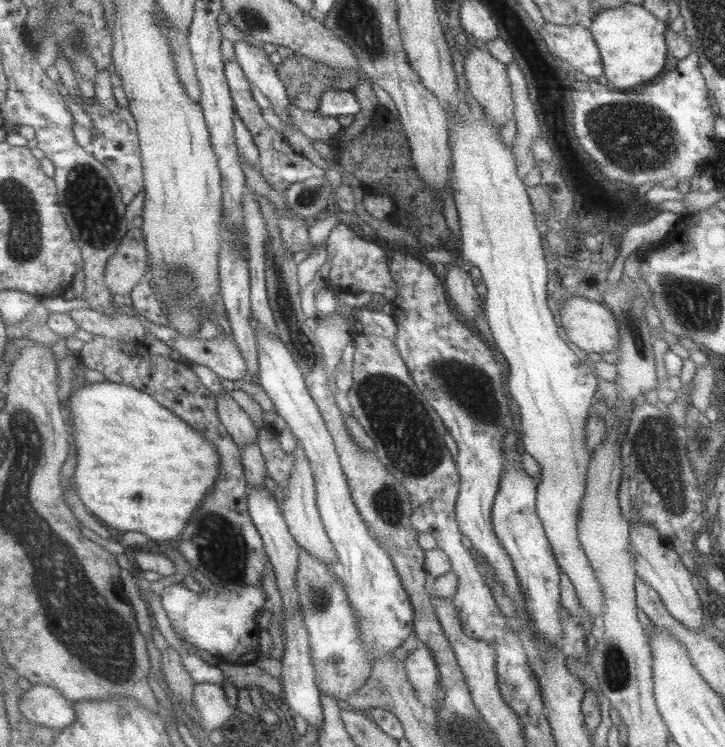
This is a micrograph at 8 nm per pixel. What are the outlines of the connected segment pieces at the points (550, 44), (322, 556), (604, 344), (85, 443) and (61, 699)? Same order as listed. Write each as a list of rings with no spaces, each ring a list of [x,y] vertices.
[[[543,21],[536,31],[546,45],[546,51],[554,57],[568,62],[585,76],[595,78],[603,74],[602,60],[589,29],[578,24],[563,26]]]
[[[297,442],[294,452],[298,459],[296,460],[296,468],[294,468],[292,478],[290,478],[290,488],[284,492],[284,502],[282,504],[284,518],[291,534],[302,548],[308,550],[319,560],[326,562],[330,568],[340,571],[340,556],[338,555],[336,546],[328,535],[320,513],[316,477],[313,474],[312,464],[309,462],[308,456],[299,442]]]
[[[575,296],[561,305],[559,320],[568,339],[586,353],[618,348],[617,322],[603,304]]]
[[[108,380],[87,384],[81,390],[74,390],[70,394],[64,404],[64,408],[70,412],[68,420],[72,422],[72,438],[79,458],[74,478],[76,490],[87,510],[113,530],[134,530],[135,532],[147,534],[147,536],[150,536],[153,544],[160,540],[171,540],[171,538],[182,536],[182,532],[185,526],[187,526],[191,514],[199,508],[201,500],[208,495],[209,489],[212,489],[220,475],[220,456],[218,450],[211,444],[211,441],[207,440],[194,428],[191,428],[184,420],[181,420],[181,417],[177,416],[175,412],[165,408],[165,405],[161,404],[156,397],[127,384],[119,384]]]
[[[44,684],[32,685],[19,699],[19,706],[27,721],[41,727],[64,730],[77,720],[73,701]]]

